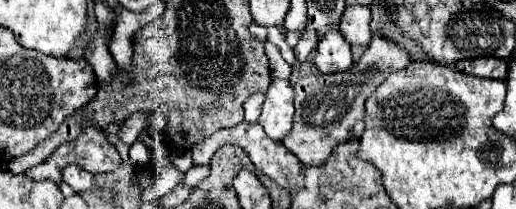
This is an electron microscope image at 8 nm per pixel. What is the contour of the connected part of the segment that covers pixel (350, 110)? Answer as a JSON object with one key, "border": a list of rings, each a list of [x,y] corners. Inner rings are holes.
{"border":[[[374,35],[372,43],[356,65],[348,71],[334,75],[302,77],[294,83],[294,121],[290,133],[282,139],[282,145],[296,155],[304,165],[320,165],[328,159],[332,147],[350,139],[360,139],[364,133],[364,103],[376,91],[376,87],[394,71],[400,71],[412,63],[410,53],[384,37]]]}

